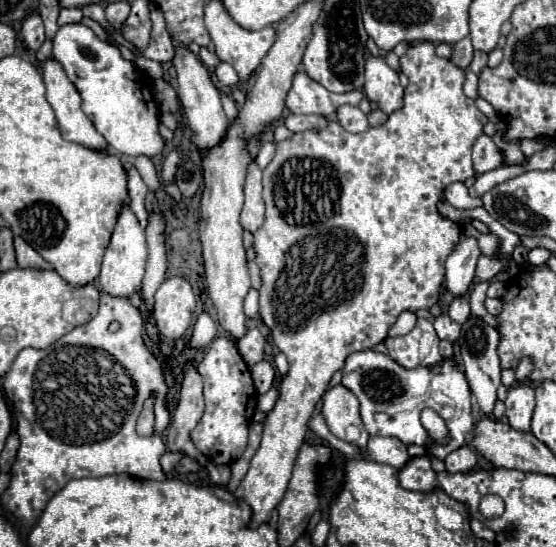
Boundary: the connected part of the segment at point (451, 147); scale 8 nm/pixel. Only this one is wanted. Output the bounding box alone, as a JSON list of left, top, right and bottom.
[235,41,487,527]

